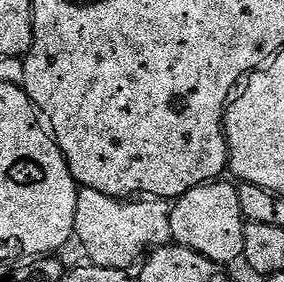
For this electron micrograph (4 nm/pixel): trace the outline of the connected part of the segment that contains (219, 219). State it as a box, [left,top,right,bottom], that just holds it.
[169,181,247,265]

